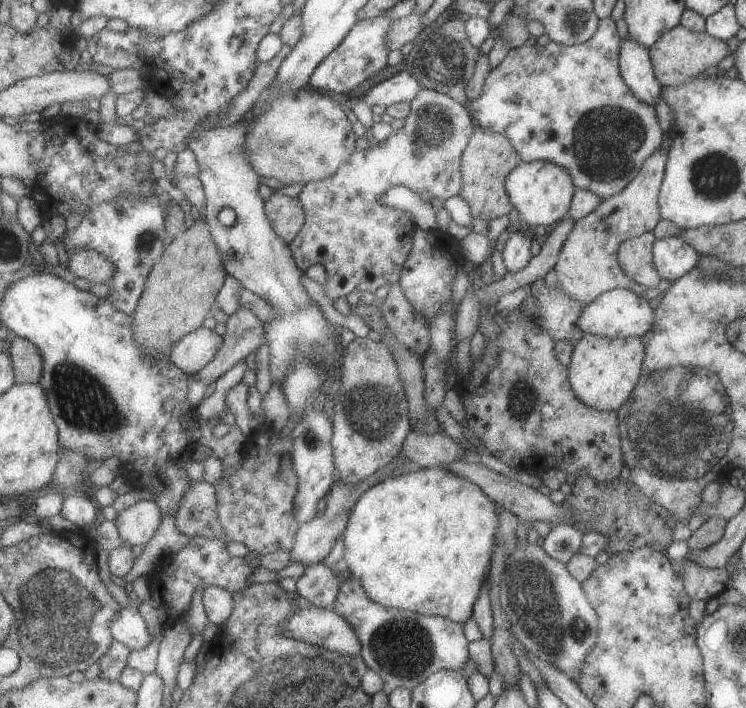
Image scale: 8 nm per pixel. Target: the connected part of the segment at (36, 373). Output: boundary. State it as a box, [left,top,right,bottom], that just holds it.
[10,337,46,384]

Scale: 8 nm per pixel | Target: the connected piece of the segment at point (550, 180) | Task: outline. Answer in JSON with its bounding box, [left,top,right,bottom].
[505,161,576,229]

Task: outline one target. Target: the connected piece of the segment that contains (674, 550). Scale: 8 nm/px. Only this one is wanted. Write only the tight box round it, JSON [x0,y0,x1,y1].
[666,541,730,601]

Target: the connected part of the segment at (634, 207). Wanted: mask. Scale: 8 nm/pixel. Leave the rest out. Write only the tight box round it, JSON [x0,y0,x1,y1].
[555,146,667,304]

